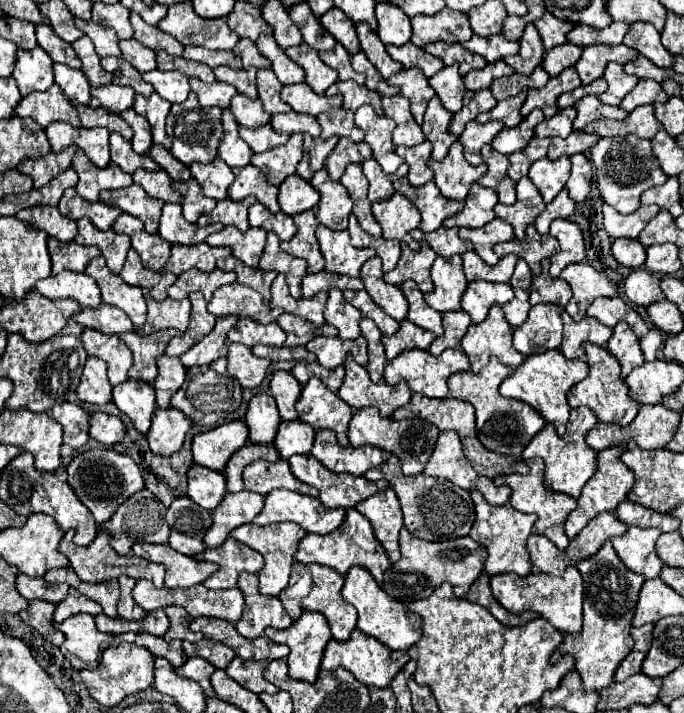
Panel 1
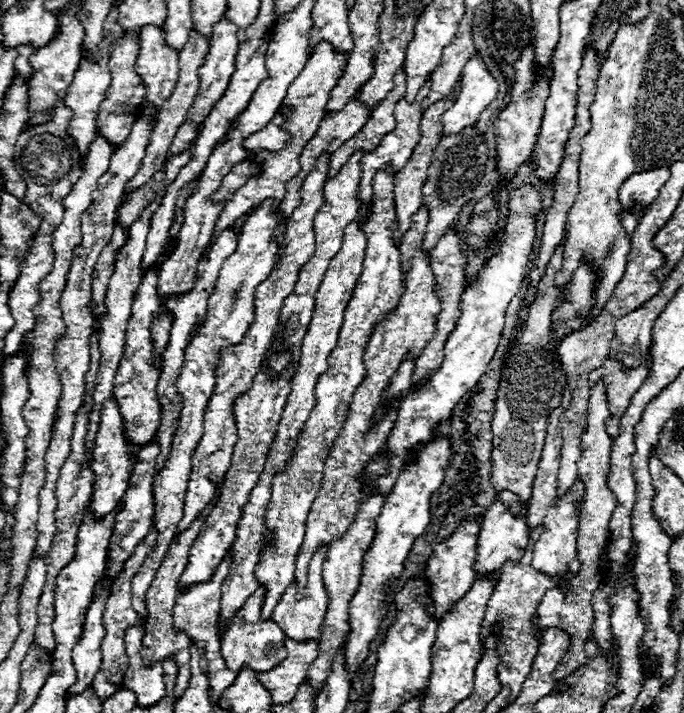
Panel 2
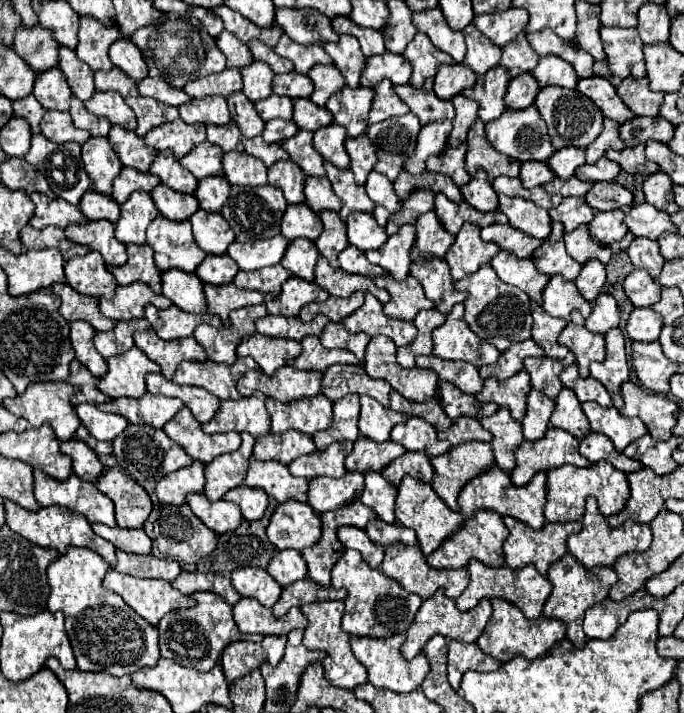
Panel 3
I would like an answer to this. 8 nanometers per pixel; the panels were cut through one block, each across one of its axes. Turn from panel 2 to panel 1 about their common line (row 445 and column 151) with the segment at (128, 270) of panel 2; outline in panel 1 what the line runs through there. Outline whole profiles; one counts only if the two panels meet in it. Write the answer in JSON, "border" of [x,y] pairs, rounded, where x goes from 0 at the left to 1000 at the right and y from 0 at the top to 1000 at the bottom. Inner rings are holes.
{"border":[[[149,81],[149,95],[164,104],[164,118],[190,121],[205,135],[219,135],[225,129],[225,123],[205,109],[205,101],[199,101],[181,81]]]}

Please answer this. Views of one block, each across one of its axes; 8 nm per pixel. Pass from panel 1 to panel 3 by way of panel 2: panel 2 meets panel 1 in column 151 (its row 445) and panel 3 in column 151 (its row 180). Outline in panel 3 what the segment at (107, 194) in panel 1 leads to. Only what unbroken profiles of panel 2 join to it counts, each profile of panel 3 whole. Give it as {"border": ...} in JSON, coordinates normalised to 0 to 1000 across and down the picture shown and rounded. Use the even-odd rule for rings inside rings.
{"border":[[[222,426],[211,432],[211,446],[222,454],[228,468],[240,477],[257,477],[257,474],[272,474],[281,471],[284,460],[295,452],[304,452],[313,459],[327,457],[317,442],[307,440],[278,440],[263,435],[260,429],[249,429],[243,435],[231,435]]]}

